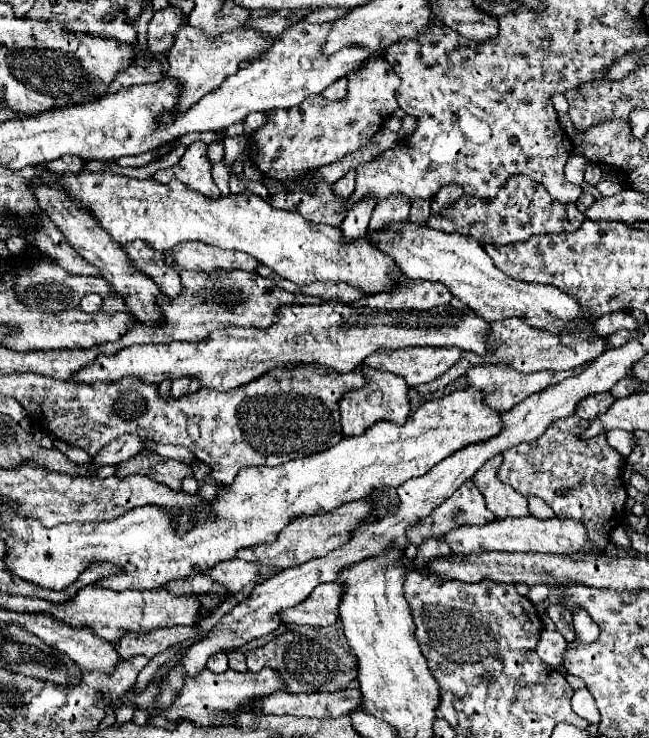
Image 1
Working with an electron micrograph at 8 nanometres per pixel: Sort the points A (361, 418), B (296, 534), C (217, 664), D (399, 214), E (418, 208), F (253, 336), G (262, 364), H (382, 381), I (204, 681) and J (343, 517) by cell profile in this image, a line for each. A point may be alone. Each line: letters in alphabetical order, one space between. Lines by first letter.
A H
B J
C
D
E
F G
I

